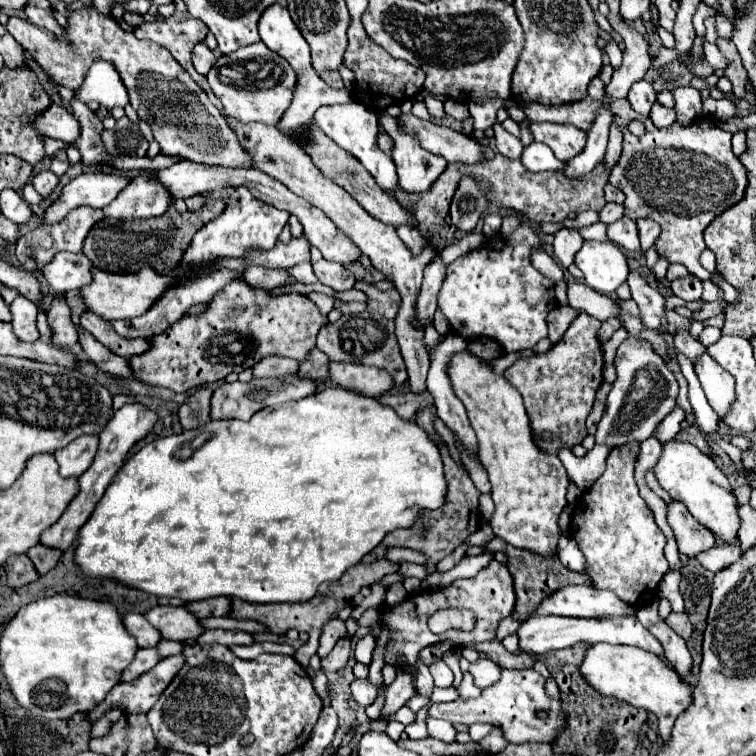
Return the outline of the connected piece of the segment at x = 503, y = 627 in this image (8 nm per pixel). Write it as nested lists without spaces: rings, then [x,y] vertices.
[[[508,616],[506,620],[502,620],[502,622],[500,622],[500,626],[498,626],[498,630],[496,630],[496,640],[504,640],[504,636],[514,634],[514,632],[518,630],[518,626],[520,626],[520,624],[522,624],[522,622],[512,620],[510,616]]]

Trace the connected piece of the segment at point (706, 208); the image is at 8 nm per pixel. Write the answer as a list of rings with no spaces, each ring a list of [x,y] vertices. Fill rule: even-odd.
[[[626,98],[622,100],[614,100],[608,102],[608,106],[614,112],[614,118],[620,126],[620,130],[624,132],[624,150],[622,156],[618,160],[618,164],[614,166],[612,174],[610,174],[610,184],[620,188],[626,194],[624,200],[624,214],[632,220],[638,218],[650,218],[654,222],[658,222],[662,226],[662,234],[656,240],[656,250],[666,256],[670,262],[678,262],[678,264],[700,264],[700,252],[706,248],[704,244],[704,230],[706,226],[724,210],[728,210],[730,206],[738,204],[744,196],[744,190],[748,186],[748,178],[746,178],[746,168],[744,164],[738,160],[738,156],[732,152],[730,146],[730,138],[732,134],[726,130],[720,130],[716,126],[714,120],[710,118],[702,118],[690,126],[678,126],[672,124],[670,128],[658,130],[650,118],[644,116],[636,116],[636,112],[630,108],[630,102]],[[632,120],[640,120],[646,126],[646,134],[644,136],[632,136],[628,132],[628,124]]]

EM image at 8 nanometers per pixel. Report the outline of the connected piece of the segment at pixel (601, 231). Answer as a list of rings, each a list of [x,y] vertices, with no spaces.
[[[596,222],[596,224],[592,224],[592,226],[582,228],[580,234],[582,234],[586,240],[608,240],[608,236],[606,236],[606,224],[602,224],[602,222]]]

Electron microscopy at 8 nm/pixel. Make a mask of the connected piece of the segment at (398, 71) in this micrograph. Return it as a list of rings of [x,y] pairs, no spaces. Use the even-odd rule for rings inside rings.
[[[352,22],[348,28],[348,50],[344,54],[344,66],[350,68],[356,76],[356,84],[352,90],[352,96],[368,106],[374,114],[382,114],[382,110],[390,104],[400,104],[412,96],[416,96],[422,90],[424,84],[424,72],[418,70],[414,64],[396,60],[388,52],[384,52],[378,44],[366,36],[360,22]]]

